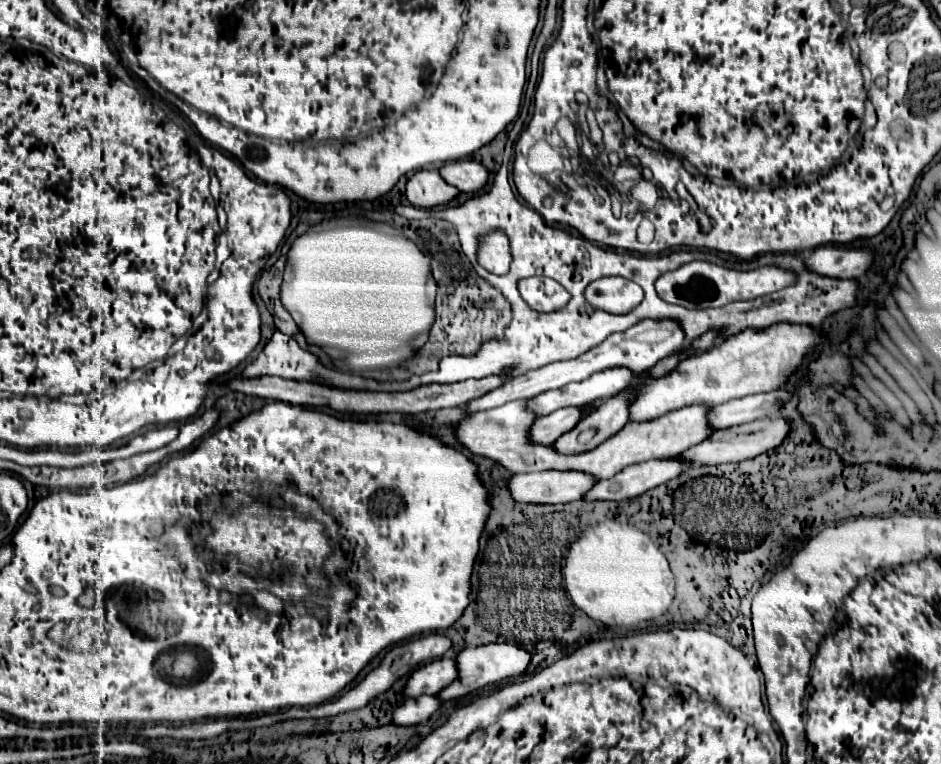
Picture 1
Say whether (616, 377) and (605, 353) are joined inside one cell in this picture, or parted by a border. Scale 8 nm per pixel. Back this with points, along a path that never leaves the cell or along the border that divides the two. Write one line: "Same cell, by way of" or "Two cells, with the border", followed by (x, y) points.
Two cells, with the border (561, 388), (572, 382), (586, 380), (586, 378), (589, 378), (596, 372), (613, 367), (625, 367), (625, 369), (632, 370), (633, 375)

